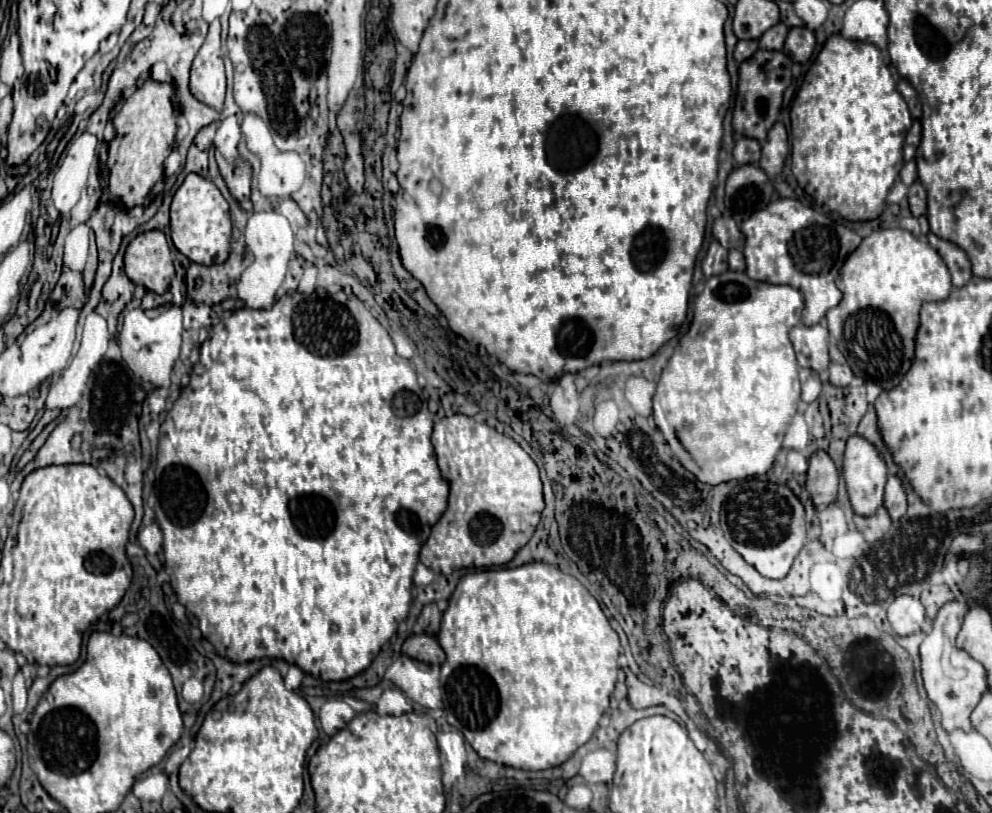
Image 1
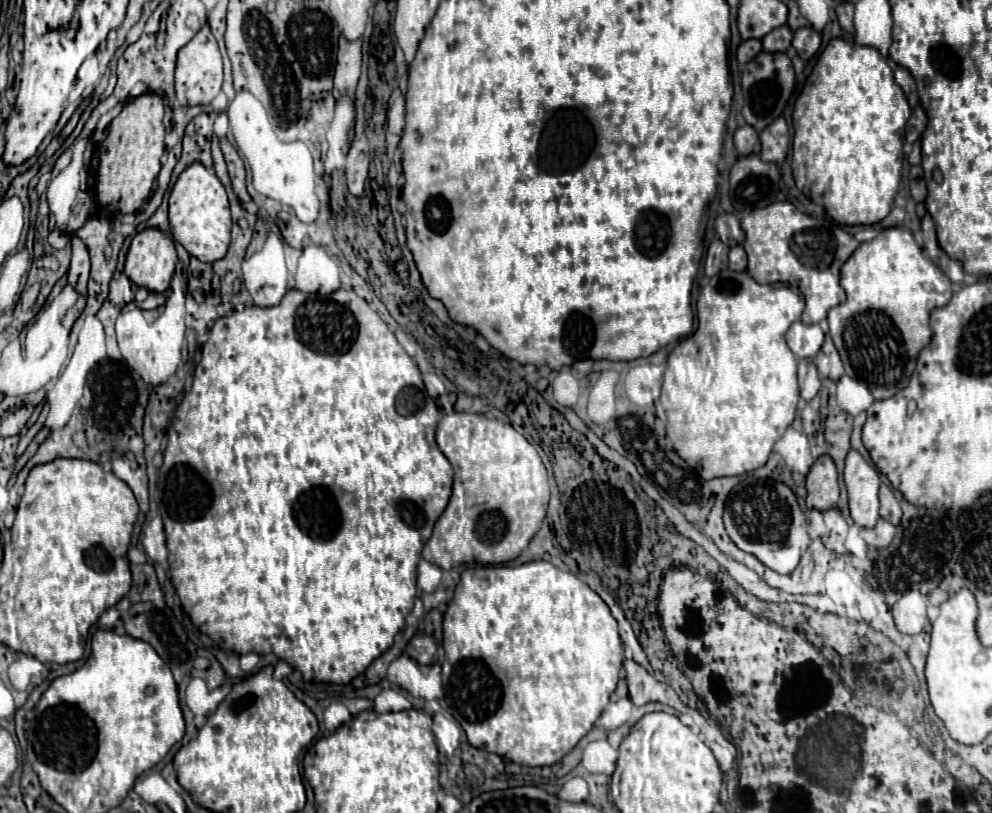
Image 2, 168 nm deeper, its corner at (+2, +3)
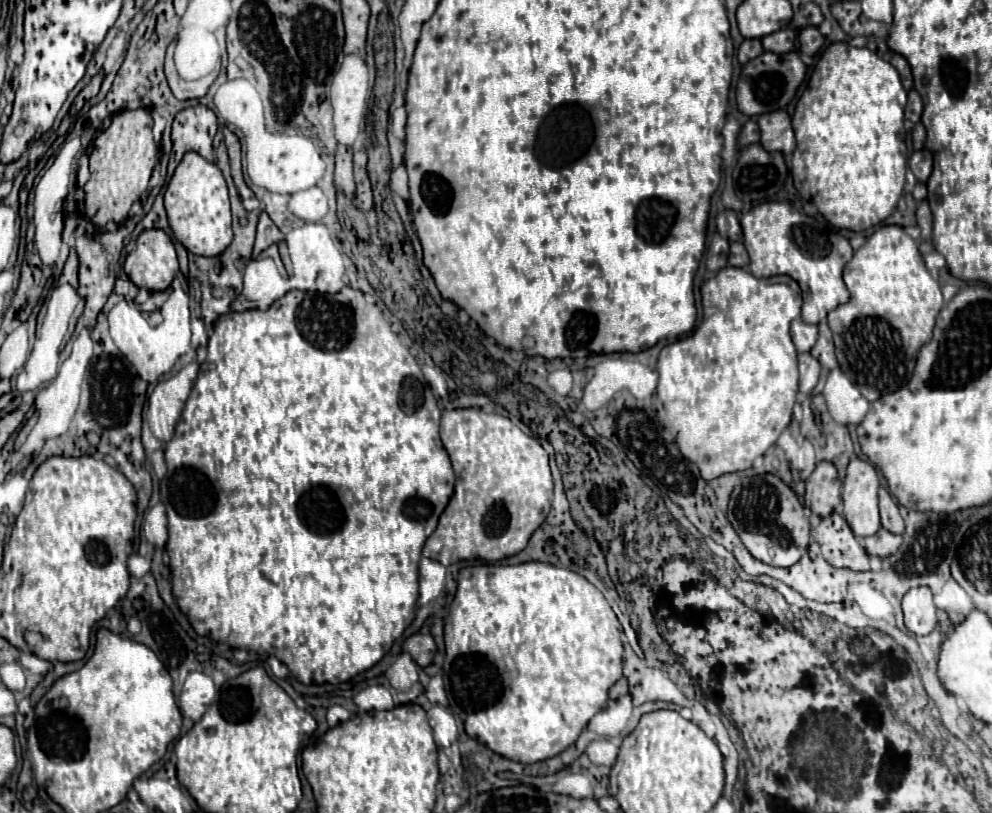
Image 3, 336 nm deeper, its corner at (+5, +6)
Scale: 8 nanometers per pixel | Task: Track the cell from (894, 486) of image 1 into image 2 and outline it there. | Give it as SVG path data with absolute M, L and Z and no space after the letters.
M881 486L879 490L879 500L881 500L881 518L891 522L893 526L899 526L901 522L901 506L899 506L899 500L895 498L893 490L889 486Z

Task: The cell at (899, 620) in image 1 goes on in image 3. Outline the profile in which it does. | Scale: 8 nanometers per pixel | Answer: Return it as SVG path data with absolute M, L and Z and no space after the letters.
M914 587L902 597L904 625L914 635L928 635L936 627L936 607L928 587Z

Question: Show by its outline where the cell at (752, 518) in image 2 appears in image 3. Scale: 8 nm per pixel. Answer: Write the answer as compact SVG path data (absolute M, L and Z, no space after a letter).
M756 475L742 479L742 483L738 483L732 491L728 521L750 555L762 563L790 567L808 551L810 523L804 515L804 507L800 505L796 493L776 475Z

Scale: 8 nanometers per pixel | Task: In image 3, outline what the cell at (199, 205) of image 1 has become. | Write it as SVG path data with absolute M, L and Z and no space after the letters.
M190 151L184 155L180 165L174 171L174 177L168 183L164 193L164 205L168 211L168 223L174 231L174 237L194 255L214 257L220 255L232 241L232 217L228 187L220 169L202 159L198 153Z

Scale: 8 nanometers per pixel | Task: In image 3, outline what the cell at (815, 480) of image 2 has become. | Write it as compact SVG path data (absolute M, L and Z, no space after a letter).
M820 461L812 475L806 479L804 501L812 509L812 513L828 517L840 501L840 491L842 483L838 479L836 467L830 461Z

